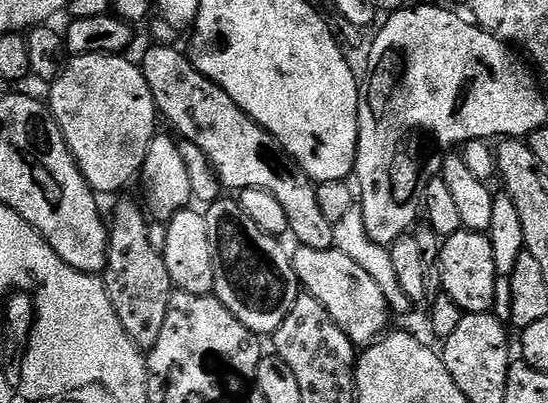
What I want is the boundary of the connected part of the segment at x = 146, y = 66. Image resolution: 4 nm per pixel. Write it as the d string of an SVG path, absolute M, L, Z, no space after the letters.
M153 44L153 47L139 58L141 71L151 88L151 96L155 100L160 117L164 121L166 118L181 133L180 137L184 141L194 142L199 144L199 148L203 148L203 156L207 156L207 160L217 169L217 179L226 191L240 192L247 188L263 188L271 192L275 200L283 204L283 212L287 212L292 237L297 237L301 246L316 250L334 249L333 224L328 222L319 208L319 202L316 200L317 186L313 179L307 176L307 172L303 172L301 165L285 153L256 120L247 116L247 112L243 112L243 108L239 108L239 104L235 104L235 100L231 100L231 96L223 92L221 86L200 74L193 67L192 61L186 55L184 58L175 47L173 44Z

